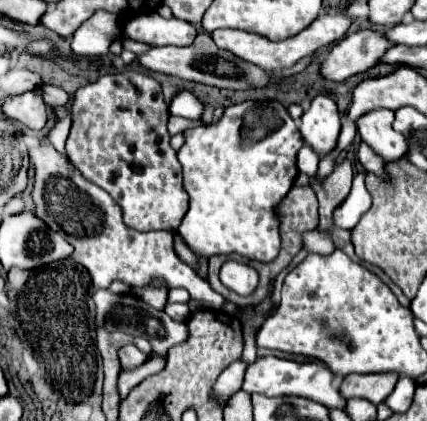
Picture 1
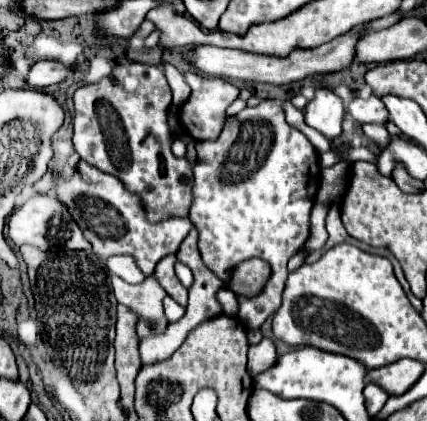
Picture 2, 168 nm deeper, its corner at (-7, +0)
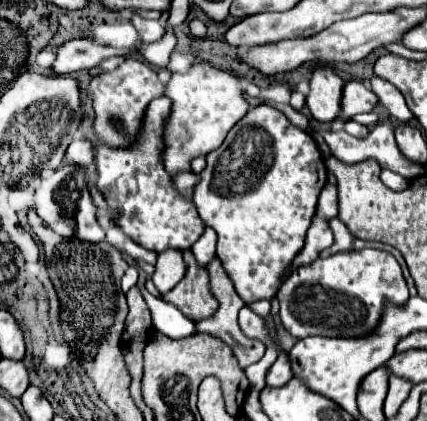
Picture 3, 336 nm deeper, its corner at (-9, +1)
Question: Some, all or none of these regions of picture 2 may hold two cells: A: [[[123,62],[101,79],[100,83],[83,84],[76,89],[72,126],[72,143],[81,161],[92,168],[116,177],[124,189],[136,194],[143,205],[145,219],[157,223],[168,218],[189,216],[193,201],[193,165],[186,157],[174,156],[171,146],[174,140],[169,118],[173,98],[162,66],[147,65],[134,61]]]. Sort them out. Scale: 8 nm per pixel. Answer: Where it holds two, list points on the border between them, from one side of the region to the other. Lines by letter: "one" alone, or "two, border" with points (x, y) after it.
A: one

